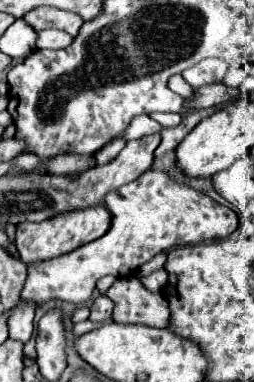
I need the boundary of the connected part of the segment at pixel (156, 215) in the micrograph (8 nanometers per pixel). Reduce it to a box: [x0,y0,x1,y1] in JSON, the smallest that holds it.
[20,169,238,305]

